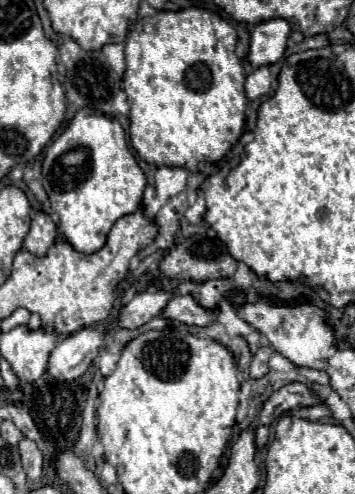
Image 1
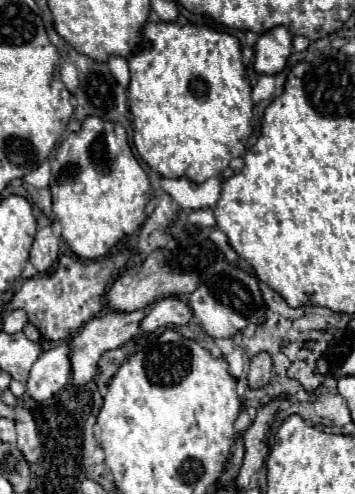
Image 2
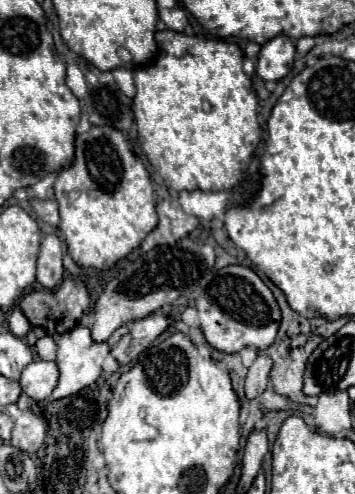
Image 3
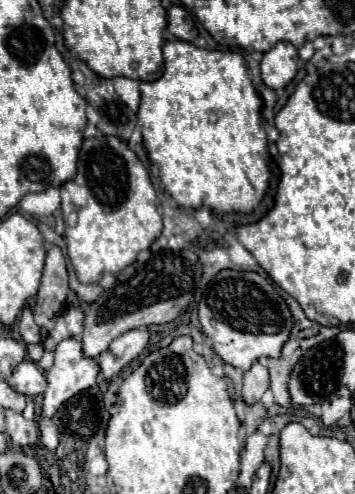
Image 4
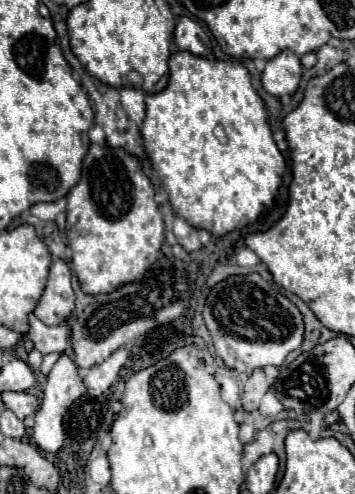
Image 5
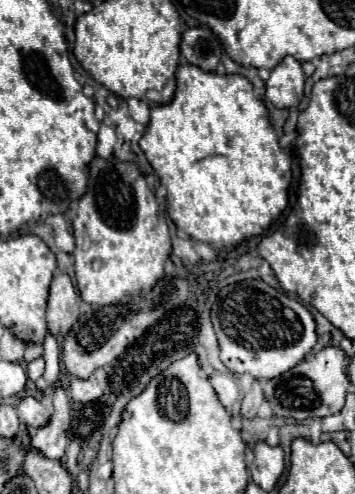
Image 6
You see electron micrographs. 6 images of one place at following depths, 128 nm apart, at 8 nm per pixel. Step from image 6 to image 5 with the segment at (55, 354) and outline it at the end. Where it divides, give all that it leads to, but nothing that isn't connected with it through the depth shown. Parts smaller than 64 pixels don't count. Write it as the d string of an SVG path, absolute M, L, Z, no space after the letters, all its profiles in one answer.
M30 314L30 332L26 336L34 342L34 348L40 350L42 354L52 354L52 352L62 354L68 348L70 330L66 324L46 326L34 314Z

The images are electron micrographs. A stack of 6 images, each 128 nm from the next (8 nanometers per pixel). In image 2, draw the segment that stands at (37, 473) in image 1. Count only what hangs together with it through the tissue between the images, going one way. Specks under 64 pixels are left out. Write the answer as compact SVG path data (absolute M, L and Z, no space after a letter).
M6 390L2 394L2 402L8 404L16 412L16 430L18 430L20 452L24 454L24 458L30 464L36 462L38 456L40 456L40 438L38 438L38 428L36 428L36 422L32 418L32 414L18 404L16 396L10 390Z

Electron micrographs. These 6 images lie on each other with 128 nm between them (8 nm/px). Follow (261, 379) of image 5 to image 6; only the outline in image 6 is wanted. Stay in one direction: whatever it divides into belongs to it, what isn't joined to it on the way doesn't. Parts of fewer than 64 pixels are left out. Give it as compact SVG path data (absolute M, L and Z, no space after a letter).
M254 382L252 388L250 388L250 392L242 400L242 416L244 418L256 418L256 412L260 408L262 400L264 400L262 386L260 386L260 382Z

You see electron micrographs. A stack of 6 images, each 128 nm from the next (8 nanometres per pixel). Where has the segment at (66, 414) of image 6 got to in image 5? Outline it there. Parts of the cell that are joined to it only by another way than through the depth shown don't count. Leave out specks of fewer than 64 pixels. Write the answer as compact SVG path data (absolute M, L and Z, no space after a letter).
M62 354L60 360L54 364L52 372L46 378L46 388L44 388L44 396L42 396L42 404L40 410L36 412L36 426L34 426L34 442L38 444L38 448L42 448L44 452L56 454L62 444L64 444L64 426L62 426L62 418L68 412L68 408L72 406L74 400L78 400L82 394L86 392L82 378L78 374L76 364L72 362L70 356Z

